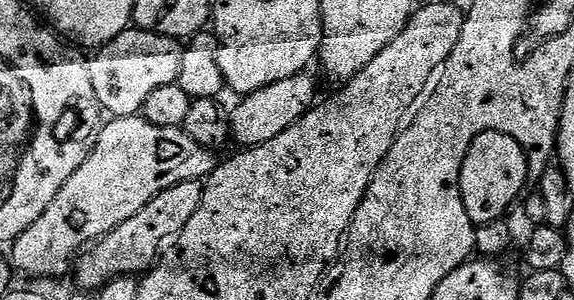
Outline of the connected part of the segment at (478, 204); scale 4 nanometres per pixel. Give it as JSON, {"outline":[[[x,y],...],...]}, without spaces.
{"outline":[[[497,130],[479,134],[463,159],[459,181],[462,203],[473,226],[503,218],[508,207],[523,191],[526,181],[529,182],[530,174],[527,151],[519,139]]]}

